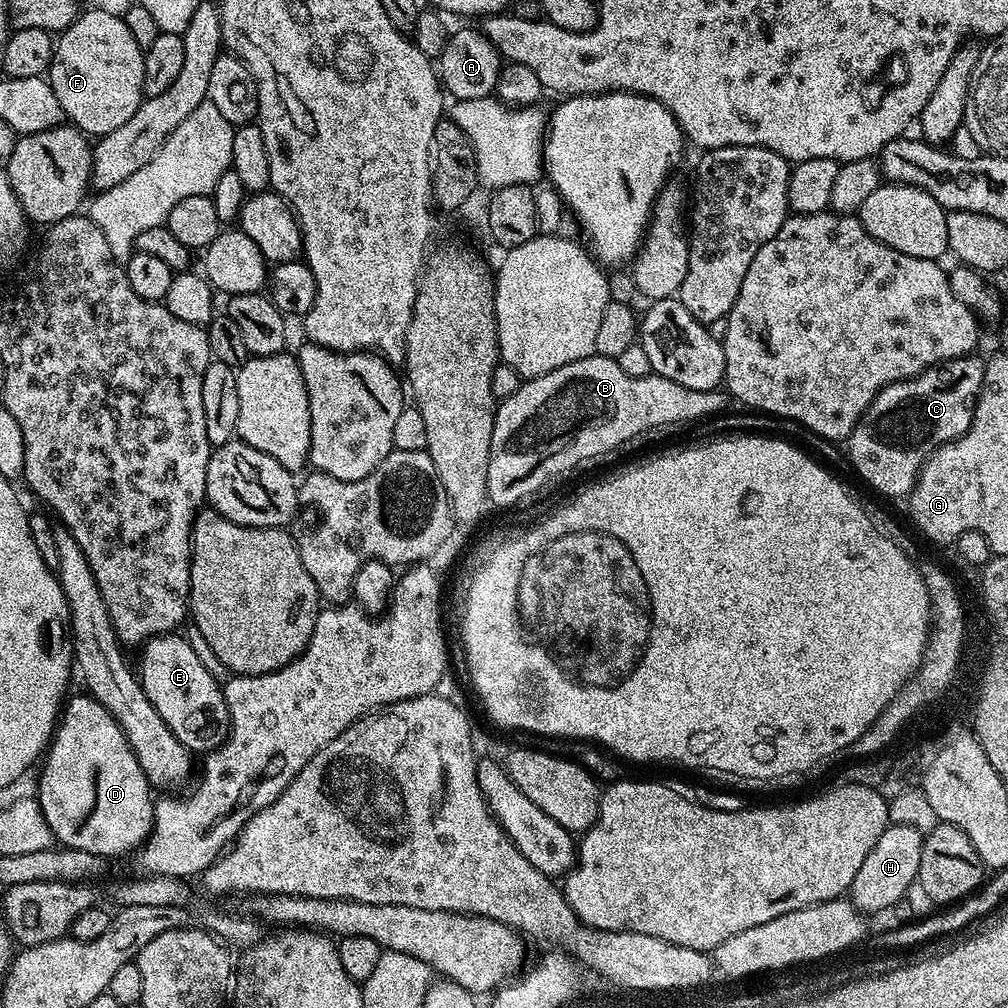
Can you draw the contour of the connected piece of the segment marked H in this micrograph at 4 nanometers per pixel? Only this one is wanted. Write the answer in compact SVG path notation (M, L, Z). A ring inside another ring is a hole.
M889 823L888 829L874 842L874 850L866 854L866 862L862 862L858 874L854 874L854 882L850 889L850 899L861 913L887 913L895 904L909 895L908 887L917 883L922 862L922 846L925 833L914 826Z

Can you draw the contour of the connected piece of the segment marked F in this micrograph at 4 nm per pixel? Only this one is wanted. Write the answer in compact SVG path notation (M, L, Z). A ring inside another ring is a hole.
M96 8L93 12L81 11L69 28L59 33L52 50L52 64L46 73L48 85L62 106L64 120L89 138L99 138L118 130L118 126L134 118L144 94L144 49L134 42L130 30L126 30L123 15L103 12Z

